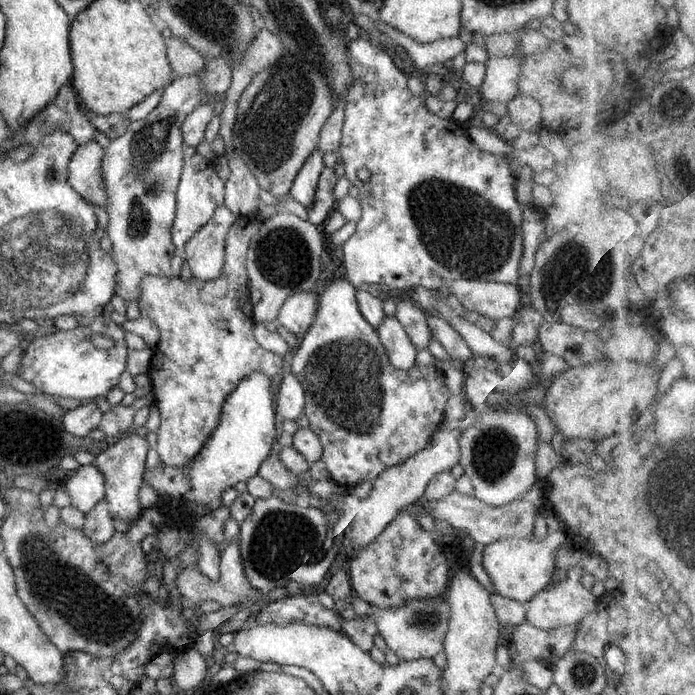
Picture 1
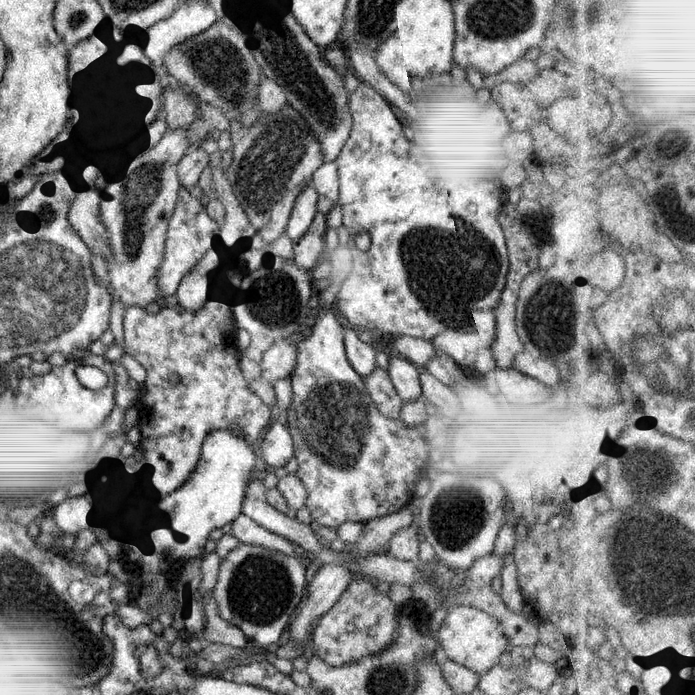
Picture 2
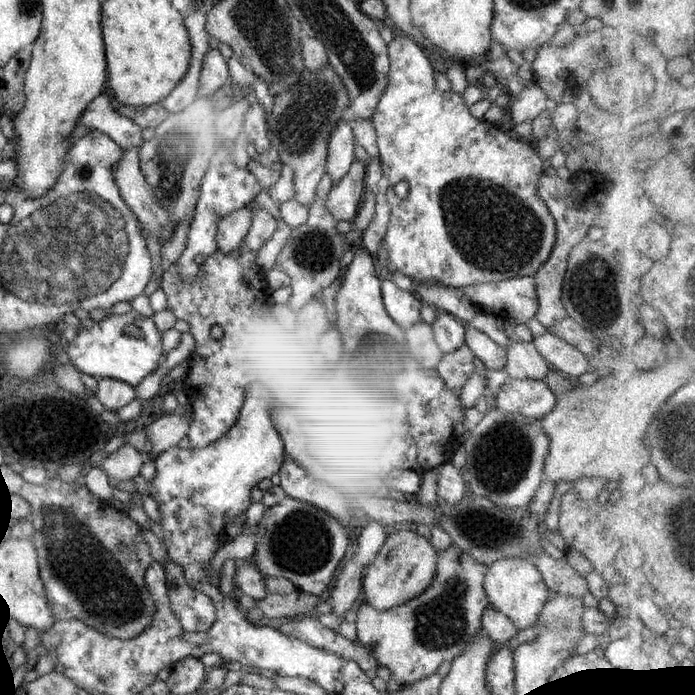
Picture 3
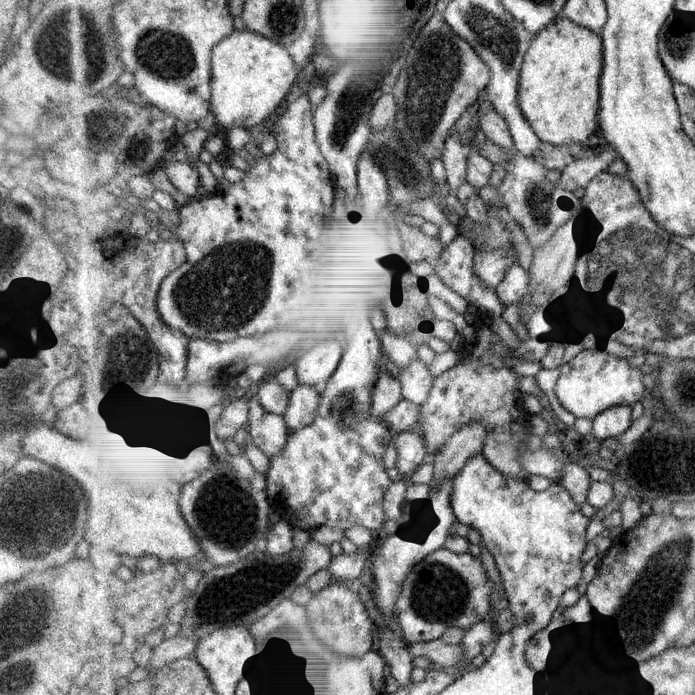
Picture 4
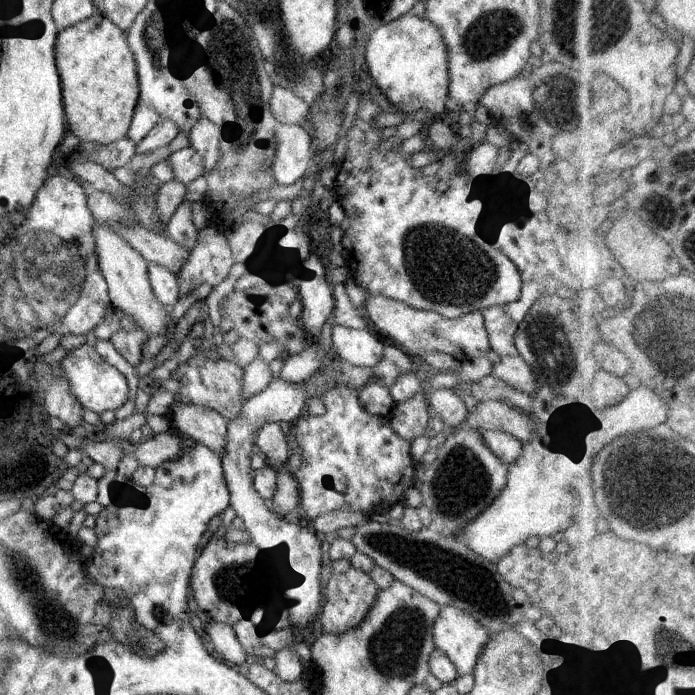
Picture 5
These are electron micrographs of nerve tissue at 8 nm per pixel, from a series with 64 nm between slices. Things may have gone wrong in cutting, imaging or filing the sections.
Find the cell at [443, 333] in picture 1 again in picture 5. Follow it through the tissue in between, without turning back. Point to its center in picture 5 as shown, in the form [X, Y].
[444, 402]

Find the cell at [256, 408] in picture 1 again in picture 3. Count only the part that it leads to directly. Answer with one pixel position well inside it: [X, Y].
[199, 491]

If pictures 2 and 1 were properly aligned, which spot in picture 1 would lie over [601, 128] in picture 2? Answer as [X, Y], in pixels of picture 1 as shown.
[609, 94]

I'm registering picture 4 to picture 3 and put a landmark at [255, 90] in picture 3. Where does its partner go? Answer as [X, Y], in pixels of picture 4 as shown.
[449, 137]

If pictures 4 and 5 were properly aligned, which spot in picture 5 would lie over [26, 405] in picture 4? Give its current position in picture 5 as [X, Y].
[652, 373]

